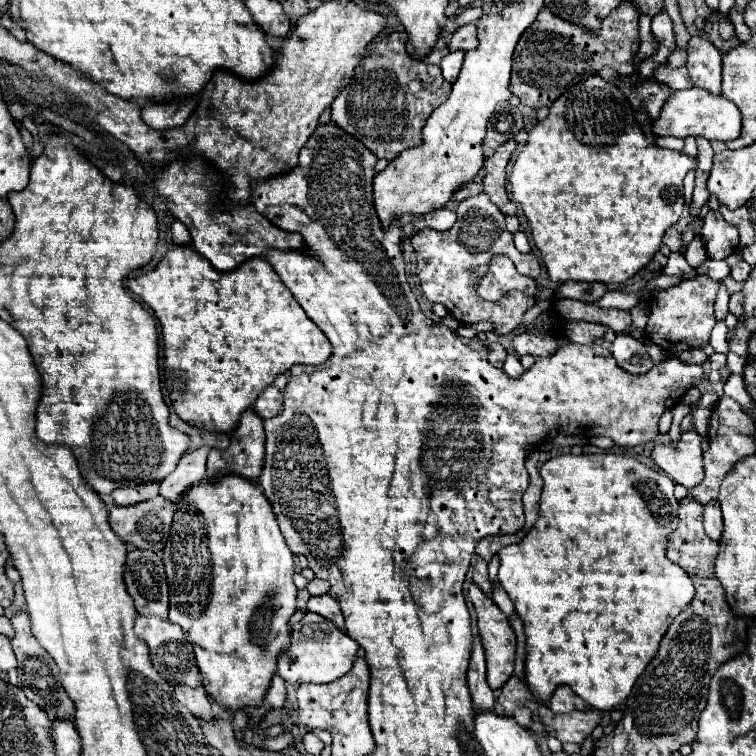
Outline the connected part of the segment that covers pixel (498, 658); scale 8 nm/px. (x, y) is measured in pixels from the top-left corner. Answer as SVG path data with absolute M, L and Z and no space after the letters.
M477 584L469 586L469 598L475 606L477 612L477 626L479 626L479 636L485 648L485 658L487 658L487 682L493 690L501 688L511 676L513 676L513 664L515 664L515 632L507 620L507 616L499 610L499 606L477 588Z

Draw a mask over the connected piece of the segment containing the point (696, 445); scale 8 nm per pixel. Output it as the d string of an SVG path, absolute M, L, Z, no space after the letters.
M695 428L681 434L677 444L663 444L653 450L653 462L677 484L695 488L703 478L703 456L701 456L701 436Z

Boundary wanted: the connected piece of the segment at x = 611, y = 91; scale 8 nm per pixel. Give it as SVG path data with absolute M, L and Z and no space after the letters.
M591 76L583 82L583 86L579 86L579 90L569 90L565 92L565 96L559 96L553 106L551 106L551 112L549 116L539 122L531 132L529 132L529 140L527 144L523 146L523 150L519 152L515 164L513 164L513 170L511 170L511 198L515 202L521 204L527 220L529 220L529 226L531 226L531 234L533 234L533 242L535 246L539 248L541 252L541 258L543 258L543 264L547 268L547 274L553 282L557 284L565 284L569 280L573 282L603 282L603 284L621 284L621 282L627 282L633 274L637 274L641 268L645 268L655 252L661 248L661 238L665 234L667 228L671 228L681 212L683 212L683 206L685 206L685 196L683 196L683 178L685 174L697 166L697 160L683 154L683 152L675 152L675 150L665 150L665 148L659 148L655 144L651 144L647 140L647 136L643 134L639 122L635 120L635 110L629 106L629 102L625 100L625 96L621 94L621 90L611 84L611 82L605 82L597 76Z

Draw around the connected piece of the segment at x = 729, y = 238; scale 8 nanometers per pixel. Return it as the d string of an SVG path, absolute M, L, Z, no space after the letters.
M709 210L705 216L703 230L701 230L701 240L707 248L709 258L723 260L737 250L739 230L735 226L727 224L719 212Z

